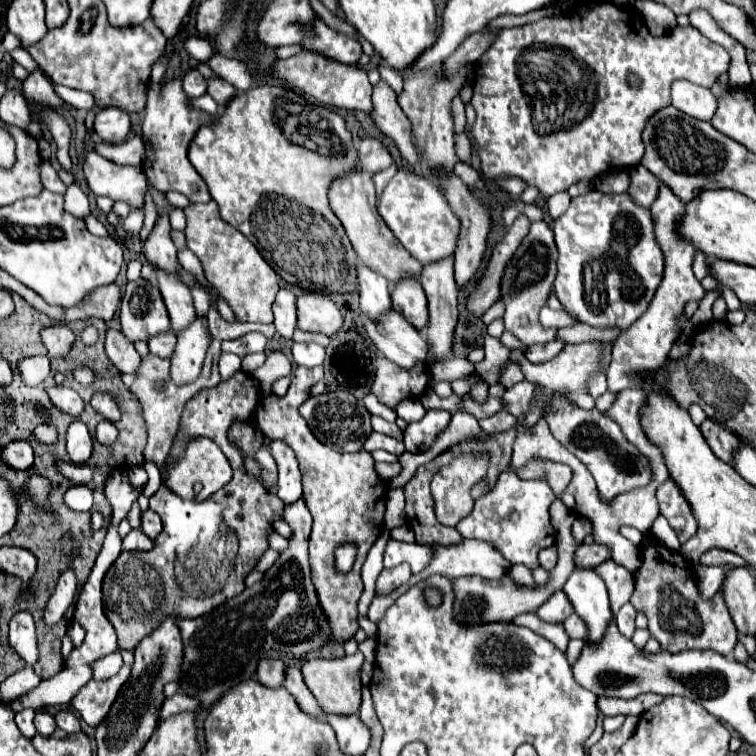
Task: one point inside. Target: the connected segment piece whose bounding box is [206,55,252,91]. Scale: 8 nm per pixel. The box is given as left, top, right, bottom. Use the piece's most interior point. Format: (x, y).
(231, 70)

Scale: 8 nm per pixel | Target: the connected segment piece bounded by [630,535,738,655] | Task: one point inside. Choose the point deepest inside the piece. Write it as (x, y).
(678, 618)

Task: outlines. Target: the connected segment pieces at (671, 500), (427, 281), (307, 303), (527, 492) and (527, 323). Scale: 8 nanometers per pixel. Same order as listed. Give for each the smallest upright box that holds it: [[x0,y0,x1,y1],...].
[[656,477,698,543],[420,259,458,361],[298,291,344,337],[456,469,556,569],[500,221,558,345]]

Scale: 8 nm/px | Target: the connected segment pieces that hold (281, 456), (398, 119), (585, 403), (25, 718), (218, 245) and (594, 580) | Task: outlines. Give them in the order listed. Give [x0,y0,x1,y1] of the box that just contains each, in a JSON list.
[[272,439,302,505],[372,81,420,167],[510,343,602,433],[16,709,36,739],[184,201,280,323],[564,569,612,641]]

